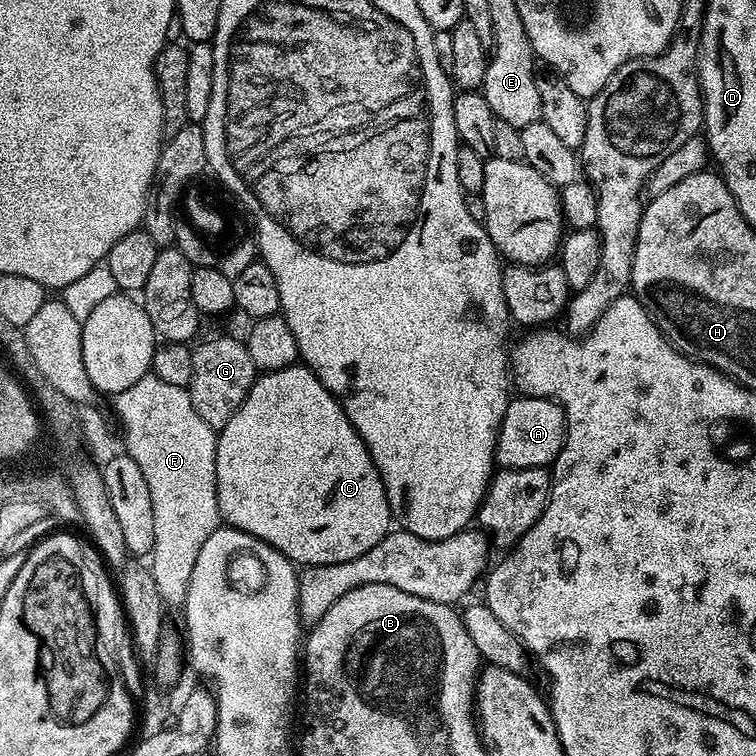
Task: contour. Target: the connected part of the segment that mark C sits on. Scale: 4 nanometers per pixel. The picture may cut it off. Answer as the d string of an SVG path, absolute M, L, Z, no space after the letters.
M303 362L257 375L246 398L216 437L216 485L221 521L229 528L254 534L297 566L350 562L378 546L394 524L384 479L358 430Z

